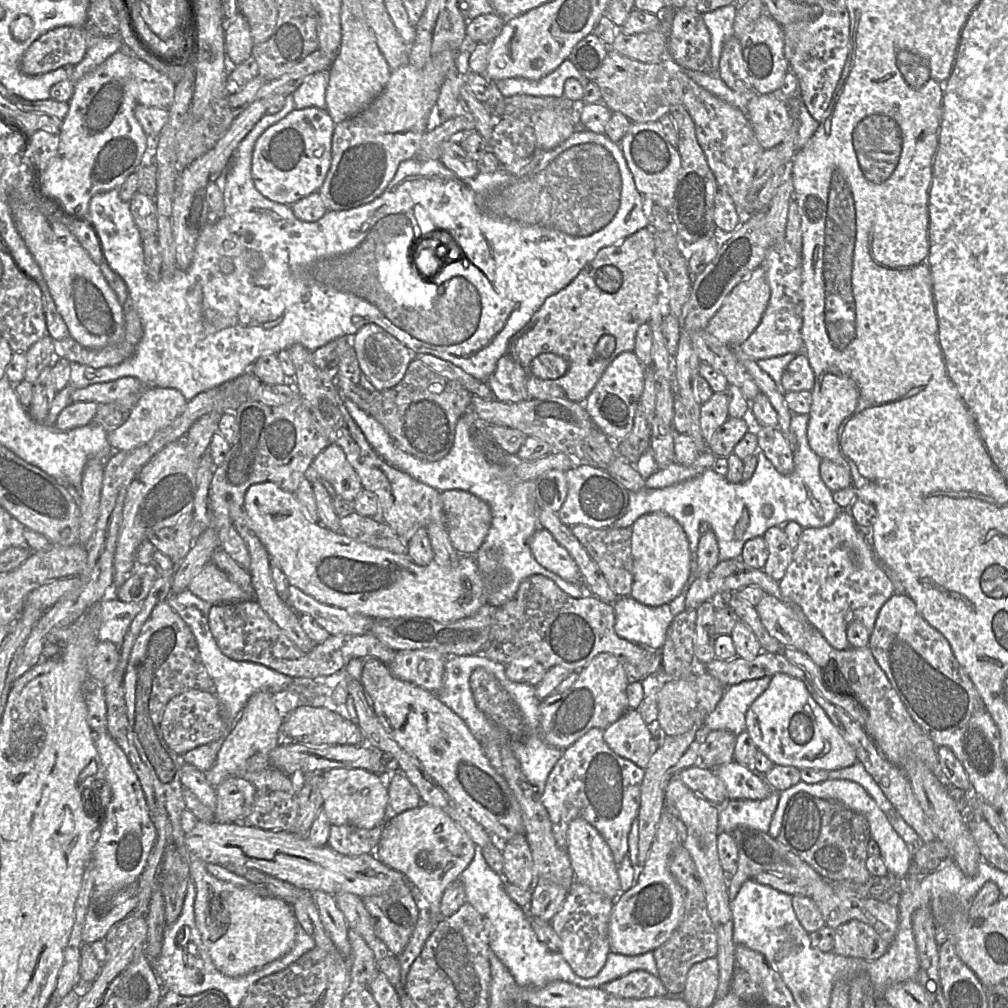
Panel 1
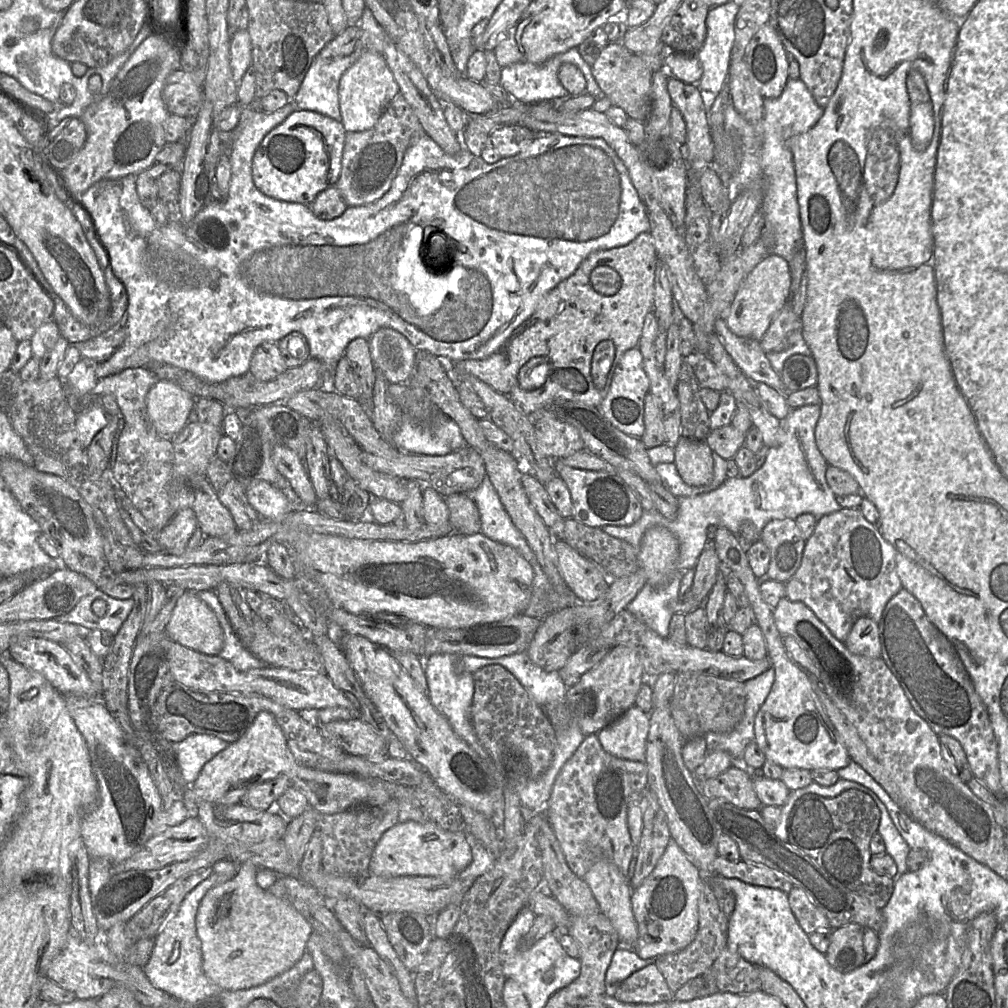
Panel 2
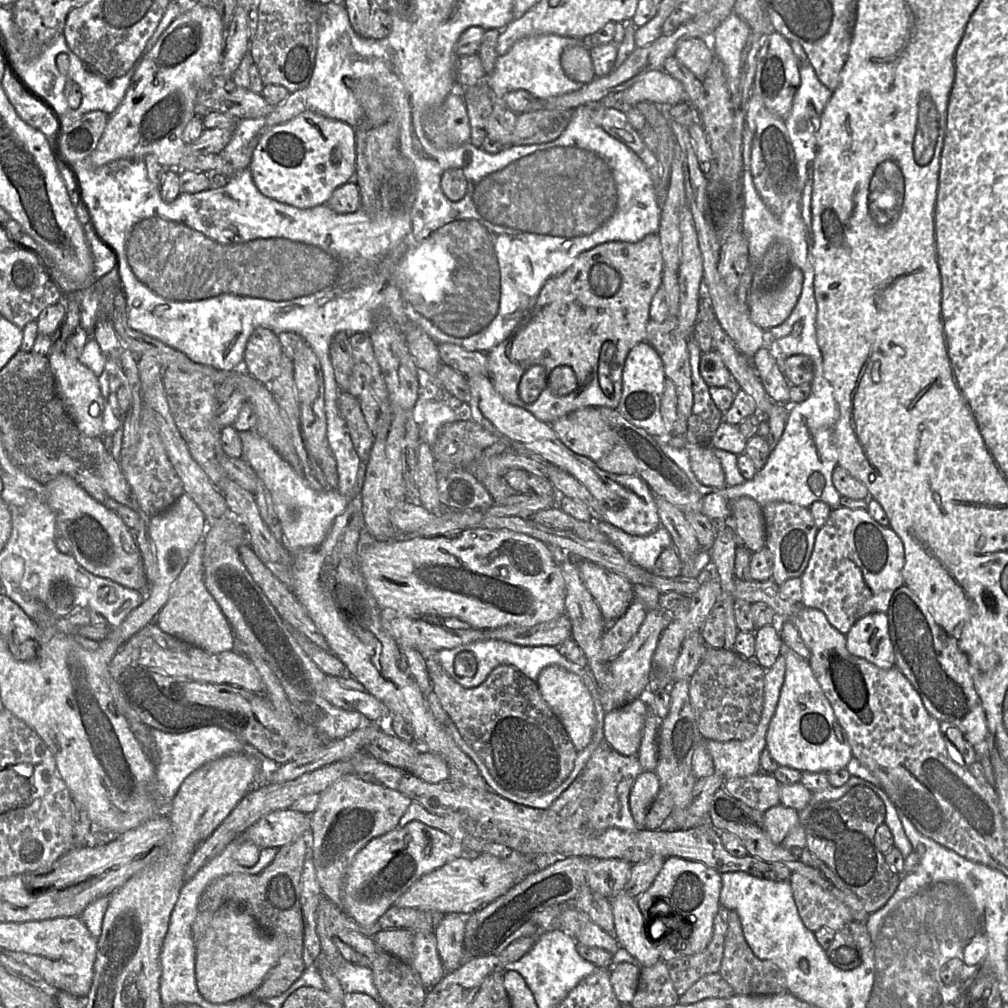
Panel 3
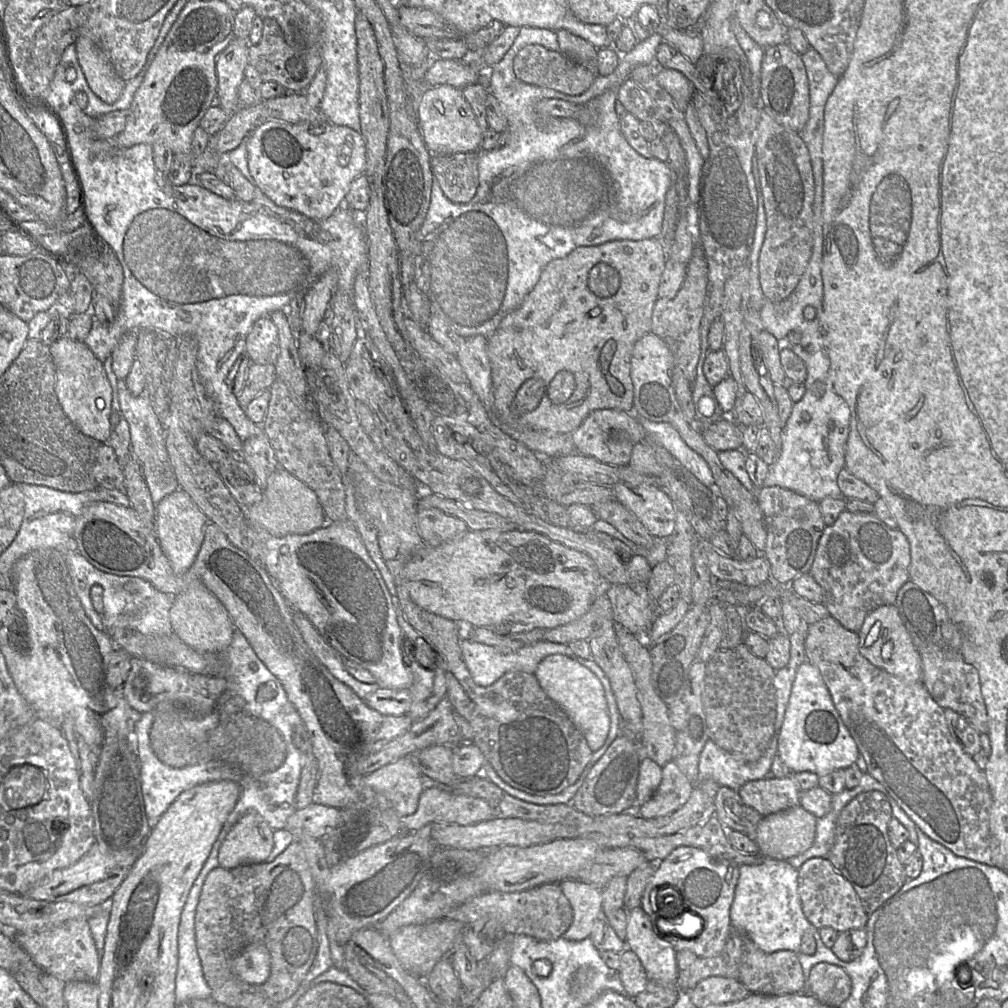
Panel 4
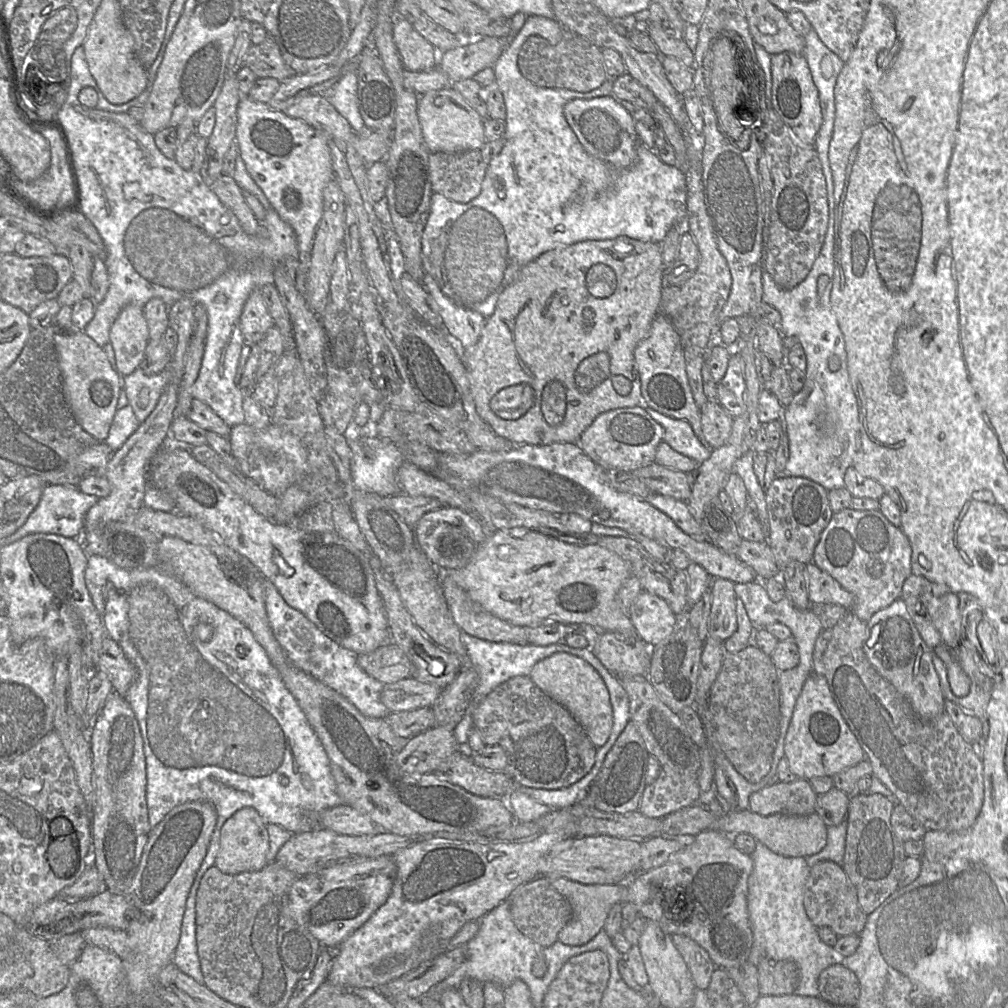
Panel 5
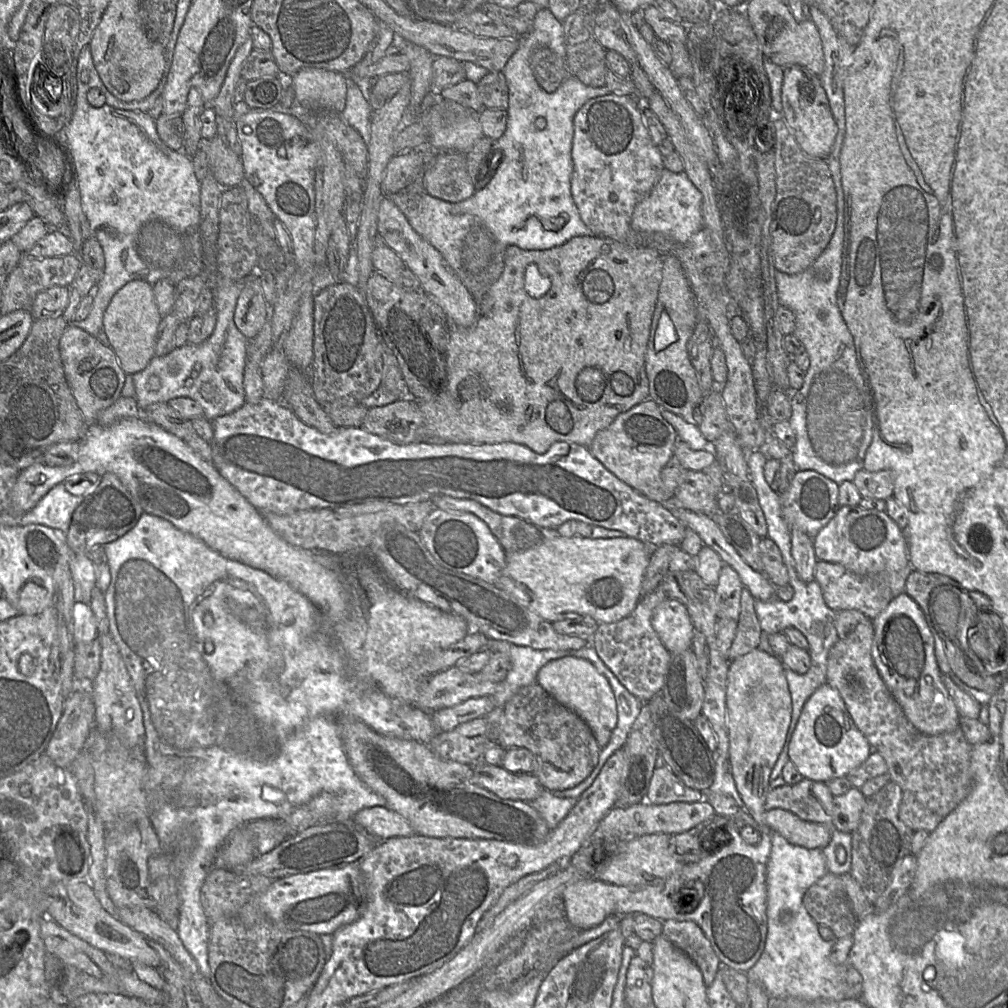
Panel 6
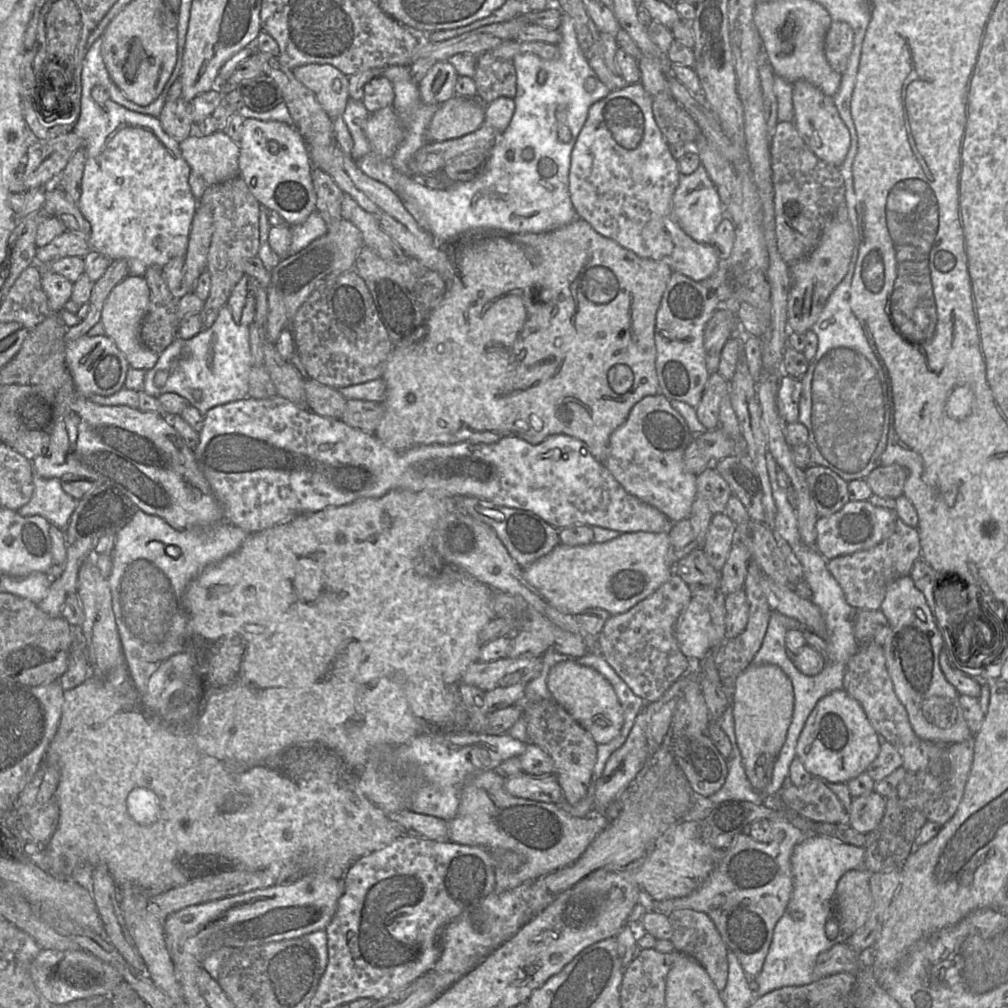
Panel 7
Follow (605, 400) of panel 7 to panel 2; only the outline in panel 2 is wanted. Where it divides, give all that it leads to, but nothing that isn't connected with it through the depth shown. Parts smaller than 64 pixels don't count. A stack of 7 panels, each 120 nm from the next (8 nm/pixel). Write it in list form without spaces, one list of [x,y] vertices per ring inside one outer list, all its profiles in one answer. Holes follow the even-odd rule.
[[[643,232],[624,246],[590,253],[572,275],[561,281],[542,297],[533,314],[513,332],[501,351],[499,351],[505,355],[507,361],[506,369],[510,383],[508,397],[517,404],[523,413],[526,415],[531,414],[546,403],[556,399],[599,406],[609,390],[617,365],[627,350],[638,346],[645,317],[650,311],[653,311],[657,260],[658,257],[652,234]]]

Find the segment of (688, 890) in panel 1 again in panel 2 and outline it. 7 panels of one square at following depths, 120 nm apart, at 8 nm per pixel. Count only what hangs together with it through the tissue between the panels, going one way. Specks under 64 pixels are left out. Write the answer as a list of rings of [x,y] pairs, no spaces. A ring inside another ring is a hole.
[[[703,880],[698,898],[698,930],[693,941],[679,951],[660,955],[655,959],[656,966],[673,993],[696,976],[708,973],[727,945],[728,922],[729,918],[722,912],[721,902],[714,895],[710,884]]]

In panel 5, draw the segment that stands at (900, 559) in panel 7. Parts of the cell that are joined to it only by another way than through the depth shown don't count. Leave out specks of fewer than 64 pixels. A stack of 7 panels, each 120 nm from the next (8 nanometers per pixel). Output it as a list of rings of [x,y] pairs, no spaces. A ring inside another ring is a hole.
[[[813,562],[807,564],[806,573],[808,600],[811,604],[836,604],[847,609],[852,606],[853,595]]]

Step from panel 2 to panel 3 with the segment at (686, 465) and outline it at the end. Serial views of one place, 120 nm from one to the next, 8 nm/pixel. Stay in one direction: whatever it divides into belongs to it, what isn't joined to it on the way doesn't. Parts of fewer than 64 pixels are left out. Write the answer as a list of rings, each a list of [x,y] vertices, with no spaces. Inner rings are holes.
[[[690,445],[688,447],[691,470],[703,485],[716,489],[725,487],[724,472],[712,446]]]

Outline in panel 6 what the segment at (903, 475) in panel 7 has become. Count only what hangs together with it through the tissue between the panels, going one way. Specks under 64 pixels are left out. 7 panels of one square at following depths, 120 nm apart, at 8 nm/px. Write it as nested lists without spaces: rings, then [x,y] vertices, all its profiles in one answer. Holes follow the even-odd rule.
[[[861,469],[855,474],[853,483],[862,498],[886,500],[894,497],[894,476],[888,470],[870,472]]]

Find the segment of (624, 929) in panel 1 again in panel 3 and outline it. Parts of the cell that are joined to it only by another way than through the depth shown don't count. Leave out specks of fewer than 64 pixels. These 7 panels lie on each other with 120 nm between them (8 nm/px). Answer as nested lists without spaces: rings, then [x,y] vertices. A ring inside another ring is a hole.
[[[668,857],[665,859],[660,872],[656,876],[651,886],[636,899],[637,905],[646,923],[648,924],[648,936],[659,949],[661,959],[663,961],[668,962],[681,956],[696,954],[702,952],[707,947],[713,934],[714,917],[720,907],[719,896],[721,887],[721,874],[707,867],[703,863],[682,859],[679,857]],[[669,916],[676,916],[679,918],[681,920],[680,927],[671,931],[664,927],[664,931],[666,930],[665,935],[659,940],[653,939],[649,932],[651,921],[653,921],[655,918]]]

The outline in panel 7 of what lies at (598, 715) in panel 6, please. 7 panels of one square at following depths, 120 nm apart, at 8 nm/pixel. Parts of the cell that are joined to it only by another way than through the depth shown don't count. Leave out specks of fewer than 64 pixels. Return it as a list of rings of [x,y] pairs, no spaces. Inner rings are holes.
[[[571,661],[559,662],[549,671],[547,688],[597,744],[608,743],[619,734],[624,722],[621,704],[612,685],[595,669]]]

